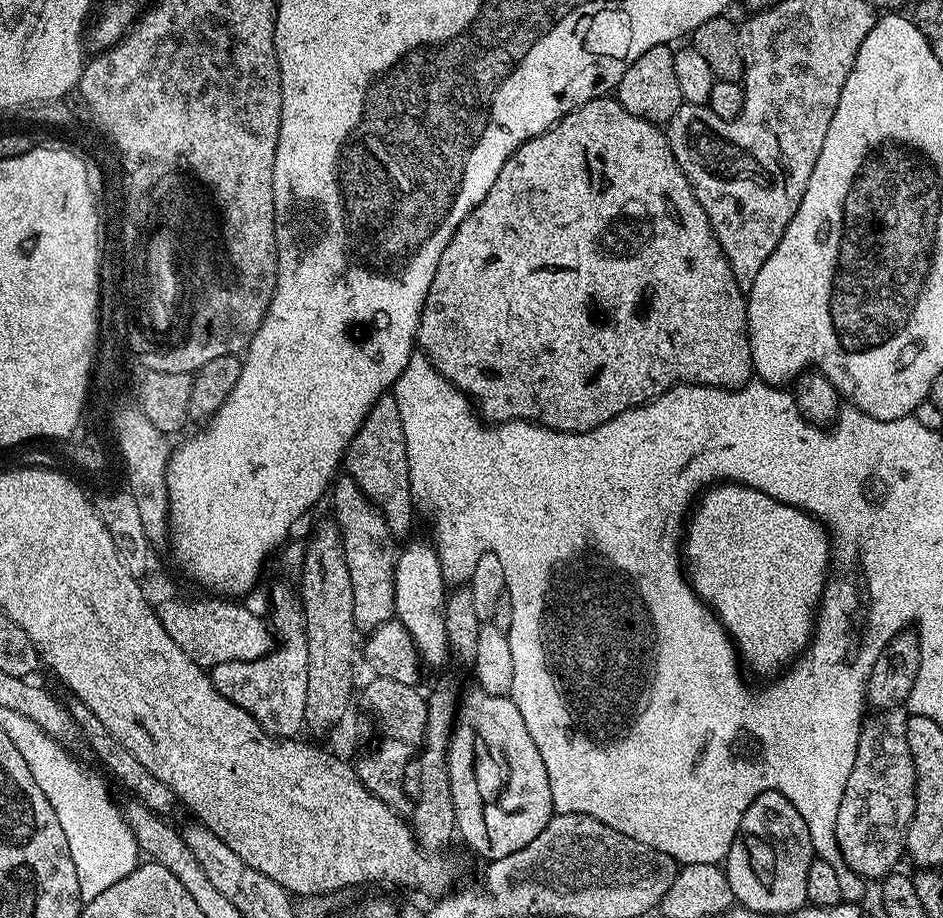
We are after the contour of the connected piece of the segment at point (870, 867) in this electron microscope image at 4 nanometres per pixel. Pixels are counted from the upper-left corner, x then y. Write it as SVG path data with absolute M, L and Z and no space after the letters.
M907 707L881 708L873 711L861 723L858 746L854 754L854 770L846 778L846 790L842 794L842 806L838 806L836 823L836 841L838 842L839 859L844 860L857 876L868 882L879 882L891 872L897 871L896 864L905 855L906 834L914 818L916 805L916 771L914 758L910 754L910 742L906 742L906 722L910 715Z

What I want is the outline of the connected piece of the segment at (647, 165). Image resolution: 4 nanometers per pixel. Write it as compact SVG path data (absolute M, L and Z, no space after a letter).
M615 98L591 100L578 106L573 112L562 117L553 128L548 128L542 134L530 138L525 144L518 146L518 150L514 150L514 154L510 154L510 158L504 163L502 170L498 170L498 178L494 178L494 186L490 186L490 194L486 194L486 198L482 198L482 202L478 206L474 206L474 210L470 210L470 214L466 214L464 221L454 230L450 242L446 242L446 250L442 250L442 258L438 258L438 270L434 270L434 282L430 282L430 290L426 294L416 338L419 351L428 357L433 368L444 375L455 388L460 389L465 396L474 401L479 415L485 421L493 424L505 424L507 420L531 420L534 424L542 424L556 432L588 432L591 428L597 428L599 424L604 424L610 418L622 414L627 408L636 408L640 404L646 404L648 401L656 399L669 388L675 388L677 384L701 384L707 388L731 390L743 388L754 376L750 338L748 337L748 302L739 280L730 270L730 262L714 234L706 210L702 210L691 183L687 180L683 170L679 168L678 162L675 161L674 154L671 153L668 145L667 135L650 121L630 114L630 110L622 107L619 100Z

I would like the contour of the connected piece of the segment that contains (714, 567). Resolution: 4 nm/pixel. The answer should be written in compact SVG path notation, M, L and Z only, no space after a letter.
M721 482L707 489L695 501L694 507L691 509L686 521L686 535L682 540L682 564L686 569L686 579L692 585L692 589L696 591L696 595L716 613L716 616L720 619L720 623L728 631L733 644L736 645L739 659L747 667L749 664L758 675L768 676L764 678L775 677L781 670L787 669L792 661L801 655L804 649L812 643L814 633L812 611L819 606L820 599L824 596L824 583L827 582L828 576L830 580L830 533L815 516L804 512L800 508L778 502L774 498L770 498L770 494L762 494L758 490L748 488L744 484Z

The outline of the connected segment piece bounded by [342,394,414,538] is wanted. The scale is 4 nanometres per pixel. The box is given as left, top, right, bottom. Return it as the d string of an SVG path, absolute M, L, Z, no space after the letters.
M385 394L376 399L358 434L354 434L344 452L342 468L380 509L392 535L403 538L412 528L414 501L410 486L410 462L406 458L406 434L402 434L402 417L398 414L395 395Z

